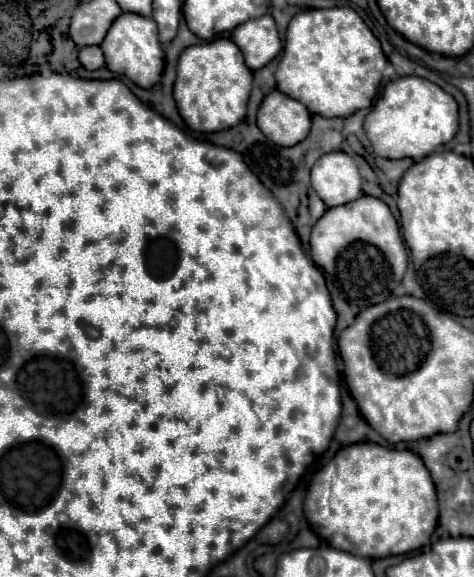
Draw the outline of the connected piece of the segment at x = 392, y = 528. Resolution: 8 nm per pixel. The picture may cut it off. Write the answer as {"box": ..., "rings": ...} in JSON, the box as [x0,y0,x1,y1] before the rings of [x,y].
{"box":[305,443,437,559],"rings":[[[353,443],[313,475],[305,497],[305,517],[331,547],[379,559],[421,549],[437,525],[437,495],[431,475],[409,449],[387,449],[377,443]]]}

